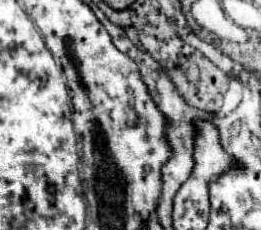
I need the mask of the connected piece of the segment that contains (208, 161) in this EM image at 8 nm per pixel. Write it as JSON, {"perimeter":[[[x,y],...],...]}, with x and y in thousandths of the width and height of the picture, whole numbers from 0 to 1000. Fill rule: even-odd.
{"perimeter":[[[759,530],[759,600],[743,617],[743,748],[728,765],[728,791],[766,791],[766,817],[789,817],[797,843],[797,791],[866,748],[897,696],[851,652],[835,617],[835,574],[805,530]]]}

